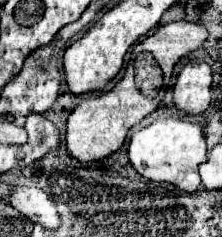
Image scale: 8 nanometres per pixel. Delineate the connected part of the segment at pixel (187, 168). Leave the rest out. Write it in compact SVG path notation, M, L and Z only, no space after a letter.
M160 116L152 124L136 130L130 138L128 156L136 172L146 180L158 180L174 184L182 192L196 192L202 188L198 164L206 160L206 134L204 126L190 118Z

